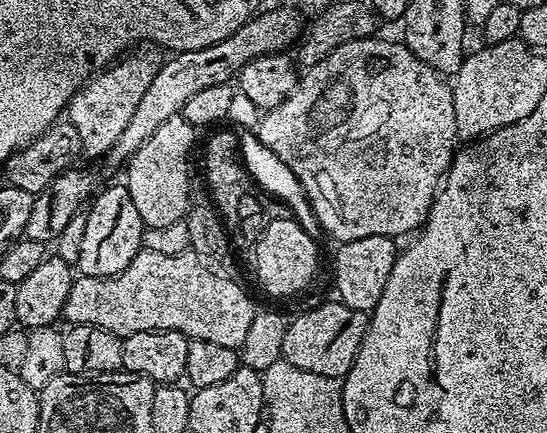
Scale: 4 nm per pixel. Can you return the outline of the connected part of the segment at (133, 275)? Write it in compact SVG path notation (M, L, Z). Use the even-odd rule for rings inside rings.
M141 248L140 253L130 259L130 267L118 275L77 276L70 287L70 295L66 295L63 320L68 320L69 326L96 325L121 339L138 331L169 329L185 333L194 341L219 343L221 347L239 350L258 305L238 282L219 277L207 267L191 251L158 255L158 251Z

